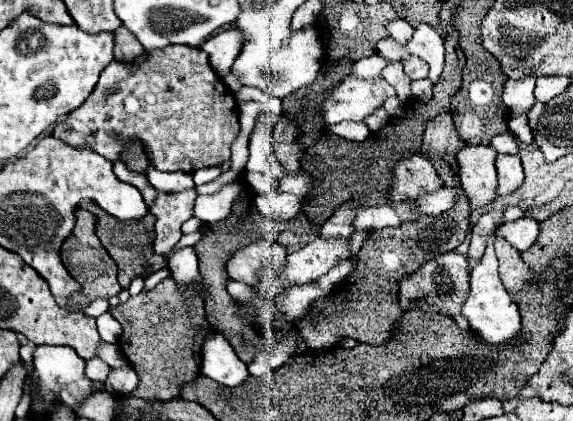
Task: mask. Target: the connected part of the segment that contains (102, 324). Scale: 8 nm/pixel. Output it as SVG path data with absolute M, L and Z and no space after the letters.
M104 313L97 317L96 325L101 339L105 342L117 342L121 336L122 327L111 313Z

